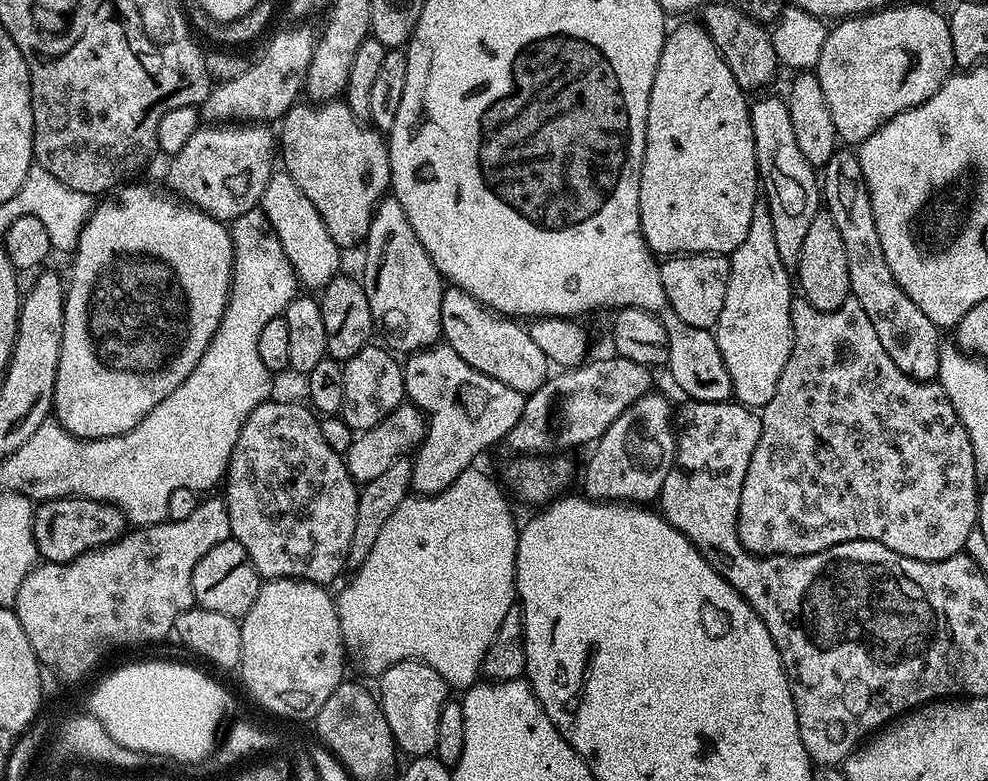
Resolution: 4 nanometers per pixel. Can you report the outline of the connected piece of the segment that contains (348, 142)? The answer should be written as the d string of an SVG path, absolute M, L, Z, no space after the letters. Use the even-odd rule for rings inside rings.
M312 102L304 103L297 103L291 108L288 115L283 117L284 129L279 129L278 132L278 148L282 153L283 171L296 183L298 190L302 190L306 198L310 198L314 210L318 210L337 248L347 250L355 244L363 245L372 225L372 215L381 200L385 199L392 183L385 137L375 127L363 128L360 125L363 123L348 109L347 103L324 102L319 106Z

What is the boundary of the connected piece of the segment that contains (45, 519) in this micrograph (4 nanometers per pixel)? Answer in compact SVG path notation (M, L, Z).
M61 498L43 501L33 515L33 536L39 555L49 564L71 564L80 556L113 544L125 535L126 514L105 500Z

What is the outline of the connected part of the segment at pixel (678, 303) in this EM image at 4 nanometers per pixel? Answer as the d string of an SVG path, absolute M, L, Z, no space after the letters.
M677 254L667 257L660 264L662 286L666 290L669 309L684 326L715 329L726 302L728 279L732 273L732 261L724 254Z

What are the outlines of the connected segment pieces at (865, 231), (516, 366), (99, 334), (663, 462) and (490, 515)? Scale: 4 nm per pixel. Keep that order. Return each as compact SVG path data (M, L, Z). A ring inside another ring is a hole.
M837 150L830 162L824 165L822 200L826 211L832 215L834 222L838 222L838 234L842 234L842 244L846 246L851 295L858 301L860 308L866 310L866 318L870 318L874 330L878 330L878 338L882 346L886 346L886 354L890 354L890 358L894 358L894 366L898 366L898 370L908 376L921 382L935 381L940 375L941 329L930 322L930 318L918 310L906 290L898 286L886 262L886 254L882 254L882 238L878 238L872 196L868 193L868 183L855 151Z
M448 286L442 298L442 340L474 370L525 394L534 394L549 383L550 362L542 349L530 338L527 327L512 318L505 318L478 303L469 292Z
M136 183L121 187L115 194L101 199L95 205L92 217L80 235L80 247L74 253L76 265L72 268L72 284L70 280L64 301L64 342L60 350L59 376L56 379L54 416L70 435L78 436L82 440L104 440L107 436L123 436L125 432L131 432L137 424L141 424L167 396L174 394L174 390L178 390L178 386L182 386L190 378L192 371L212 345L212 339L216 337L230 303L234 283L231 231L221 221L207 216L199 208L193 208L187 202L181 202L171 195L163 196L152 188L143 188Z
M649 394L642 397L641 400L629 406L625 412L622 413L619 418L614 421L610 426L610 430L606 430L606 434L601 436L598 443L595 445L596 453L592 456L592 461L588 464L588 469L584 472L584 489L582 489L583 495L589 500L597 502L627 502L633 506L648 506L651 505L651 500L661 495L664 490L664 483L666 478L670 474L670 470L674 466L676 458L676 450L678 447L677 441L674 439L674 432L668 429L668 404L662 397L656 396L657 394Z
M475 467L467 468L445 492L436 496L423 498L409 498L402 506L398 506L396 513L390 517L390 522L382 526L382 534L378 534L378 542L374 542L374 550L359 565L356 577L349 588L344 588L340 596L335 597L336 612L340 616L340 632L344 636L345 649L357 648L360 656L372 668L383 670L390 664L397 664L400 660L420 660L429 664L453 689L467 690L477 683L482 672L486 650L494 642L506 614L514 606L517 599L516 591L516 541L518 539L518 523L512 517L512 508L506 497L500 493L500 488L494 481L488 480L484 472L476 472Z

